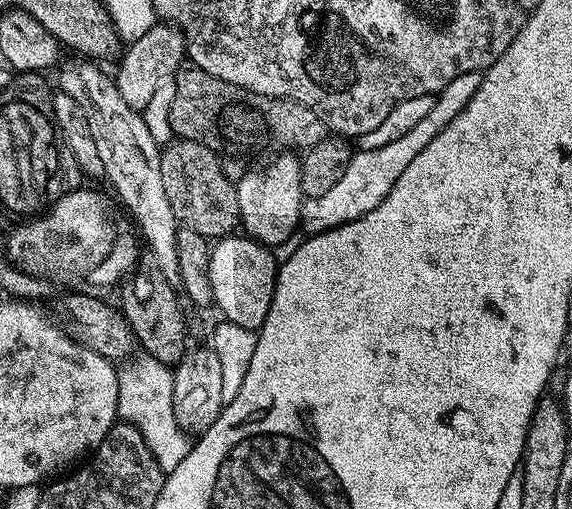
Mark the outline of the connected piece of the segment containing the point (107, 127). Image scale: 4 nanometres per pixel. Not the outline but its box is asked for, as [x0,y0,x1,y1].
[58,61,181,288]

